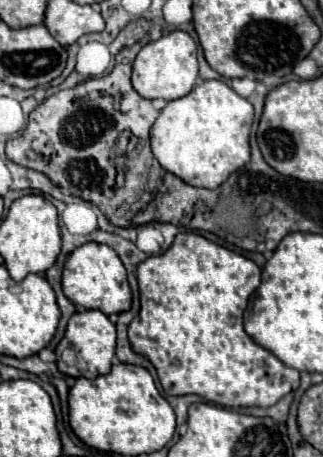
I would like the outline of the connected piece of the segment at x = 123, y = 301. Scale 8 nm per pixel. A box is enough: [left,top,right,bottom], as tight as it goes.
[62,242,132,314]

